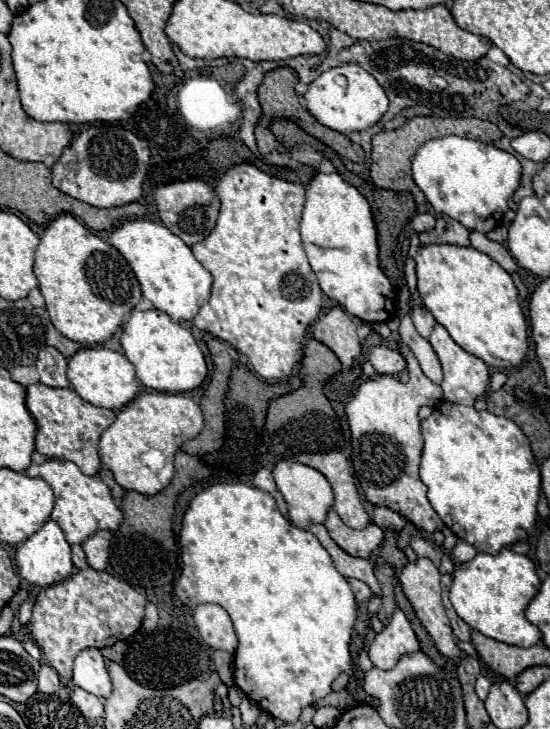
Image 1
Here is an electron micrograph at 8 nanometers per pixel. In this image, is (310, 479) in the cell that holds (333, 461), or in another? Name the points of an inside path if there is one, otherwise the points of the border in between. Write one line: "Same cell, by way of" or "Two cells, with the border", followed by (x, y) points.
Two cells, with the border (293, 460), (318, 470), (320, 474), (326, 477), (334, 493), (334, 503), (331, 509)

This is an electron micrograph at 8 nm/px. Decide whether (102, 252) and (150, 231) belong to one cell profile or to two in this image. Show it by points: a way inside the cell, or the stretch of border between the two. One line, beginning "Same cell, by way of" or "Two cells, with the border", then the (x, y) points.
Two cells, with the border (105, 238), (108, 244), (114, 246), (122, 254), (130, 268), (134, 271), (140, 285), (143, 300)

